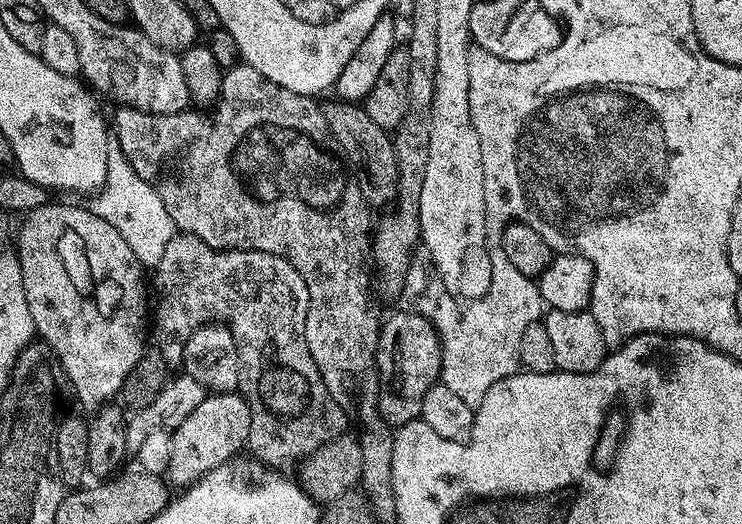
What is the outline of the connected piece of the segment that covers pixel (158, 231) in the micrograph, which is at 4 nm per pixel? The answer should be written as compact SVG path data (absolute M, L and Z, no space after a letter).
M109 147L104 187L95 193L94 199L96 201L91 201L90 204L92 212L106 222L110 222L110 226L114 226L114 230L118 230L122 238L126 238L126 246L134 250L141 265L154 266L159 262L168 243L178 234L177 226L166 212L166 206L163 205L160 195L156 193L155 187L148 184L132 169L119 147Z

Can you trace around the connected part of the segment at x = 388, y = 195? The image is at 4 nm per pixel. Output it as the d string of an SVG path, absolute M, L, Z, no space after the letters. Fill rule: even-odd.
M333 100L334 102L325 103L323 105L324 117L330 126L331 134L336 139L336 147L340 149L351 175L354 177L354 183L362 195L364 201L373 209L383 209L385 206L391 205L396 199L396 187L398 186L398 158L396 157L396 146L393 137L376 122L368 114L361 105L347 103L341 100Z

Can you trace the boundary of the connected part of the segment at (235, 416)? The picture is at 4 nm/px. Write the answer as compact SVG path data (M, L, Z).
M239 391L212 392L198 403L186 420L171 429L170 466L166 473L169 485L187 486L216 468L225 467L241 447L247 445L250 434L250 406Z

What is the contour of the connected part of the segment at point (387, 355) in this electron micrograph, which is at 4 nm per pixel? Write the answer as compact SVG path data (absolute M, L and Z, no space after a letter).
M392 312L383 317L376 351L376 373L380 376L380 393L378 394L378 410L380 416L390 426L399 426L419 417L422 410L422 398L426 398L426 390L430 390L440 378L440 341L436 339L436 331L421 312Z

